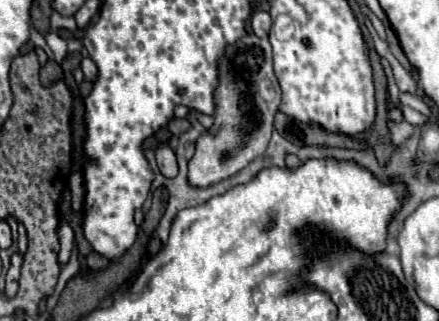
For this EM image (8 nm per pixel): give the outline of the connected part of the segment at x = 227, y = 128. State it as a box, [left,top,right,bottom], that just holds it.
[189,38,281,186]

